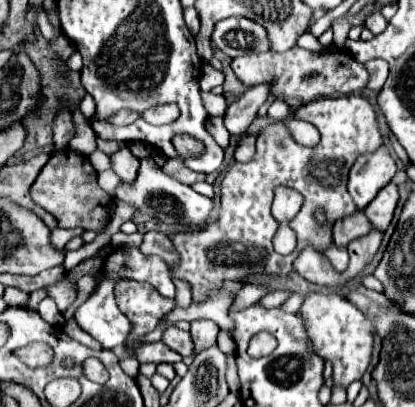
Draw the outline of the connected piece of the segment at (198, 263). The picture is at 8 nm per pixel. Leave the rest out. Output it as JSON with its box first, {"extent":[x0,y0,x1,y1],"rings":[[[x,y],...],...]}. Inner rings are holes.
{"extent":[170,95,382,301],"rings":[[[342,95],[342,97],[316,99],[308,105],[302,105],[294,115],[302,121],[310,121],[320,131],[320,143],[316,147],[302,147],[302,145],[294,143],[294,139],[290,139],[290,135],[286,135],[286,131],[282,131],[282,127],[268,125],[258,135],[256,155],[252,157],[252,161],[248,161],[244,165],[232,165],[228,169],[228,173],[222,181],[222,209],[220,209],[220,219],[216,221],[216,225],[208,225],[206,229],[196,231],[196,233],[170,235],[170,239],[174,241],[176,251],[180,253],[180,263],[174,267],[176,277],[180,277],[180,279],[184,279],[192,285],[192,297],[196,301],[206,299],[208,291],[212,287],[220,287],[224,279],[244,281],[252,273],[280,273],[280,275],[292,273],[294,271],[292,263],[304,247],[308,247],[312,243],[320,251],[326,249],[332,243],[332,225],[334,225],[334,221],[356,211],[356,205],[354,205],[354,201],[350,199],[350,195],[346,191],[346,179],[348,179],[348,171],[350,171],[350,167],[352,167],[352,163],[356,161],[358,155],[376,151],[382,145],[382,133],[380,133],[380,127],[378,127],[374,107],[368,103],[368,99],[364,99],[360,95]],[[280,185],[292,187],[292,189],[296,189],[304,195],[302,209],[290,221],[290,229],[298,237],[298,245],[290,255],[278,255],[272,247],[272,237],[278,231],[278,221],[274,221],[274,217],[270,213],[270,205],[272,205],[272,199],[274,199],[274,189],[280,187]],[[316,207],[324,207],[324,211],[328,215],[330,225],[324,227],[324,229],[320,229],[314,221],[314,209]]]}

